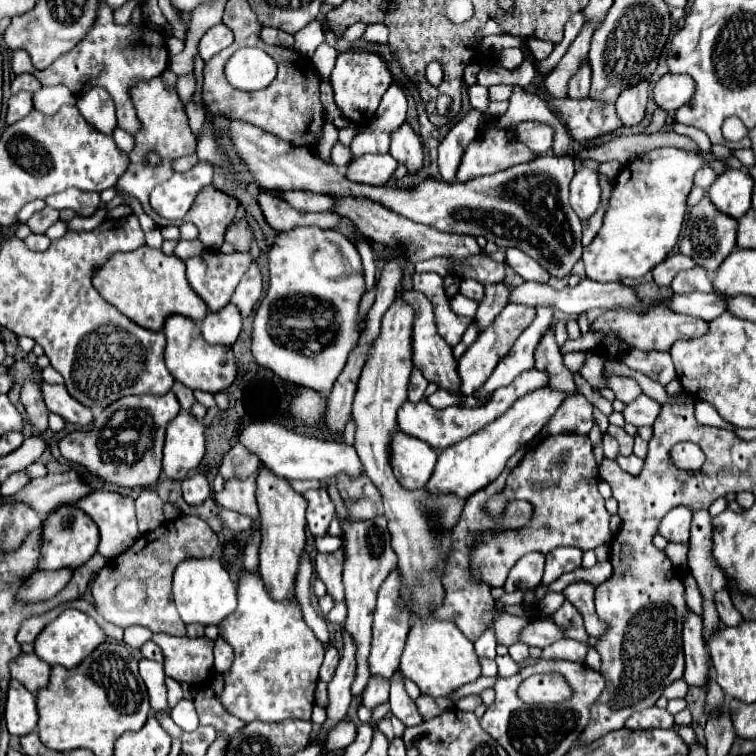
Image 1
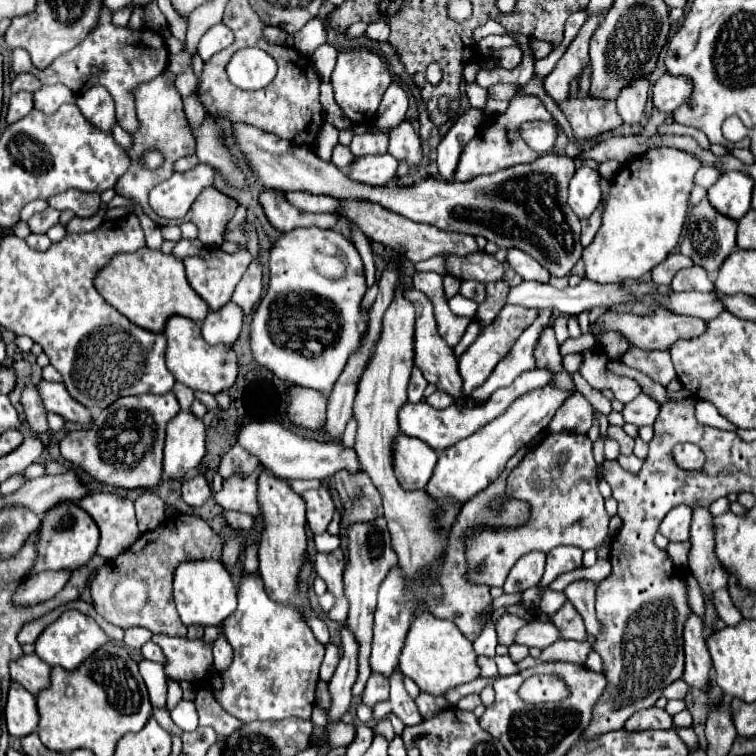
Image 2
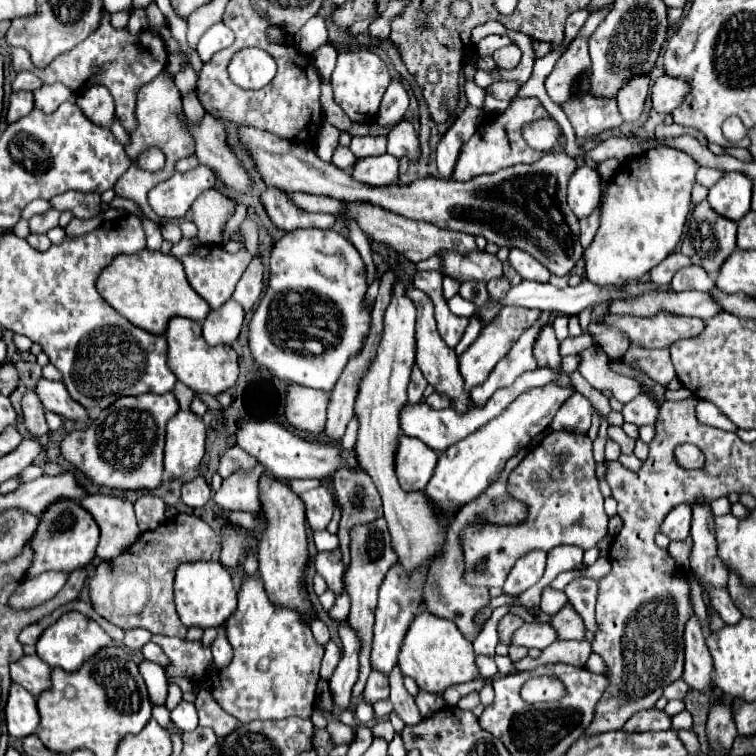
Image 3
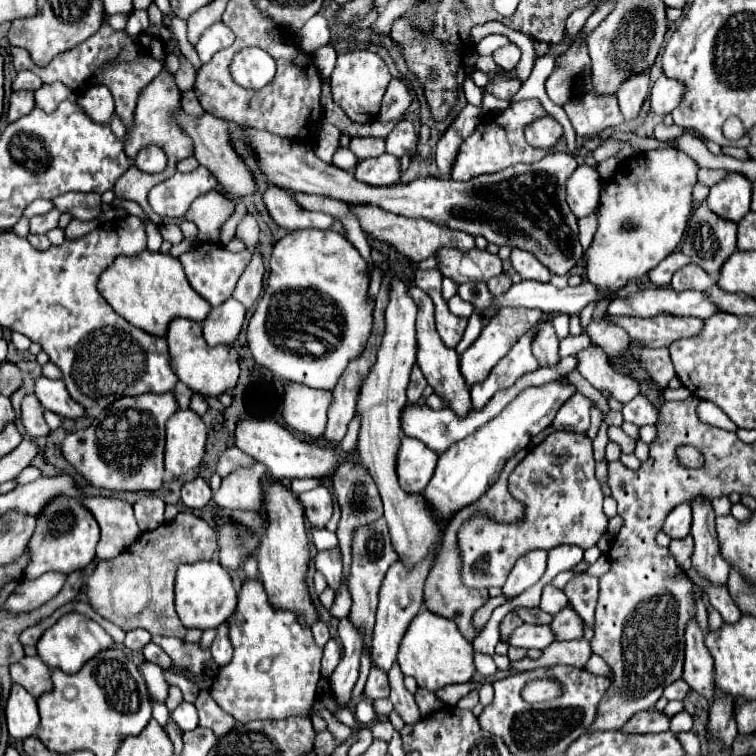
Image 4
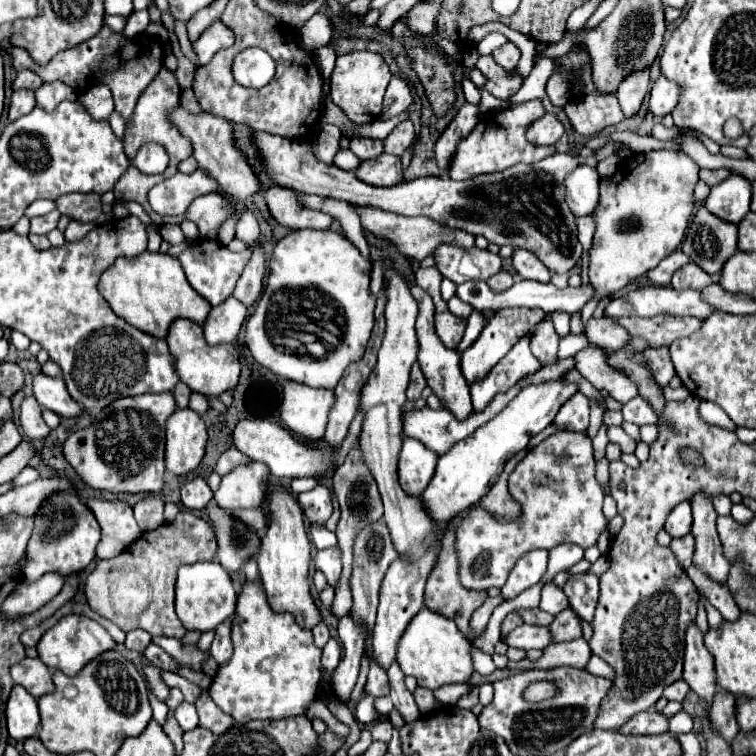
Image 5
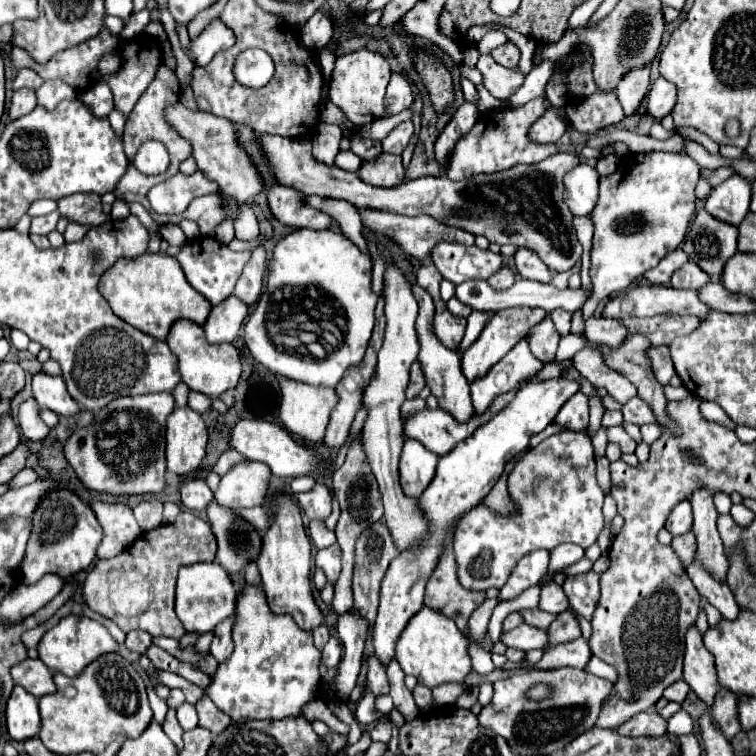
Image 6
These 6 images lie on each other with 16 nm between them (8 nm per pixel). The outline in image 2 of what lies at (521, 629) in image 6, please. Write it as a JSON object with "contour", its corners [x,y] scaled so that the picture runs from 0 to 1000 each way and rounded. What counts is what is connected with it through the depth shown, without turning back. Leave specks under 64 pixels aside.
{"contour":[[[706,820],[701,825],[696,825],[685,841],[683,841],[683,849],[685,852],[693,852],[693,854],[709,854],[709,857],[722,857],[728,854],[730,849],[741,847],[741,836],[735,836],[735,828],[730,825],[730,820],[722,820],[722,823],[714,823],[714,820]]]}

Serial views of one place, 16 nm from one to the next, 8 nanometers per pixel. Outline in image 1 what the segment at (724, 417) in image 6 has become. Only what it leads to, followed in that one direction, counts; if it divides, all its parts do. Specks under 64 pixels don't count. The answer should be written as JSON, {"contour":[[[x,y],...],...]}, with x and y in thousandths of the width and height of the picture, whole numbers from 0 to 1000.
{"contour":[[[923,529],[918,536],[918,541],[919,553],[926,561],[947,563],[962,569],[970,569],[972,566],[971,562],[960,558],[937,532]]]}

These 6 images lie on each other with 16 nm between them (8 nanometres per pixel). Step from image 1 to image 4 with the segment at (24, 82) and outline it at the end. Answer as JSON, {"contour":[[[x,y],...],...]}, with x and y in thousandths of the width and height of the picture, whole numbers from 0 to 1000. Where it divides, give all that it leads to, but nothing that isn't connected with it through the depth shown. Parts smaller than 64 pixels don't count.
{"contour":[[[30,93],[25,95],[16,108],[16,119],[19,122],[24,122],[24,119],[50,119],[56,114],[56,106],[48,101],[48,98],[42,98],[42,95],[37,95],[37,93]]]}

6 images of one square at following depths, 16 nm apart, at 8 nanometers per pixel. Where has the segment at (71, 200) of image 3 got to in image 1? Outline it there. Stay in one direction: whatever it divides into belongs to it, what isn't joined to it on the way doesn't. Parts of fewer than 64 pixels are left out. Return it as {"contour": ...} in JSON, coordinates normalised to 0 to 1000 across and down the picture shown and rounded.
{"contour":[[[93,249],[87,254],[63,259],[61,270],[69,272],[69,275],[74,275],[74,278],[95,275],[101,283],[119,286],[127,275],[131,275],[132,258],[127,254],[110,254],[108,251],[103,251],[103,249]]]}

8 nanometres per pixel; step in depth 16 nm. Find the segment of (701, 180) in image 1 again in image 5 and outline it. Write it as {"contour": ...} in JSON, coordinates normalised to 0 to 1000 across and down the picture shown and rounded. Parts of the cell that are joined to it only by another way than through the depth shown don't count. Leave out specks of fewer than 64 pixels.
{"contour":[[[929,222],[929,225],[923,228],[923,235],[926,235],[929,241],[934,241],[937,246],[944,246],[944,243],[950,243],[952,238],[958,238],[963,230],[966,230],[963,225],[934,225],[934,222]]]}

